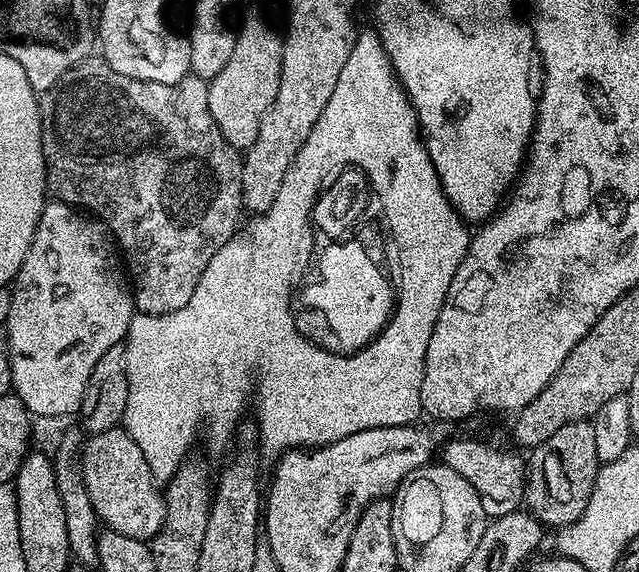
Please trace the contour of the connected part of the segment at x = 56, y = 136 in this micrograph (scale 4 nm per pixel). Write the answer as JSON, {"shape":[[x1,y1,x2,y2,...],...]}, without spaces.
{"shape":[[88,56,69,72,65,72,65,76,61,76,57,85,38,95,39,115,43,129,43,155,47,161,47,193,56,202,64,202,66,206,74,206,80,211,90,212,111,231,121,251,130,285,133,287,136,311,143,316,166,316,169,312,177,312,177,308,185,308,209,260,213,260,217,251,229,239,234,238,240,229,239,213,244,213,245,210,241,184,243,160,240,151,231,147,225,140,225,136,221,136,221,128,217,128,213,120,213,112,209,112,207,83,208,79,194,76,177,80,177,84,133,80,129,76,121,76,121,72,113,72,113,68,109,68,109,64,102,56]]}

